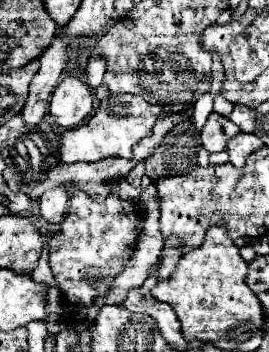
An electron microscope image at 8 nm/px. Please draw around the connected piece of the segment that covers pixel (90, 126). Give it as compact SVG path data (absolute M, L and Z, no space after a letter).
M119 94L109 96L101 102L101 108L93 114L93 118L75 130L67 130L61 138L61 160L63 162L97 162L109 156L131 158L131 150L137 142L145 136L151 136L151 128L155 126L157 118L163 114L159 104L149 104L137 94Z

